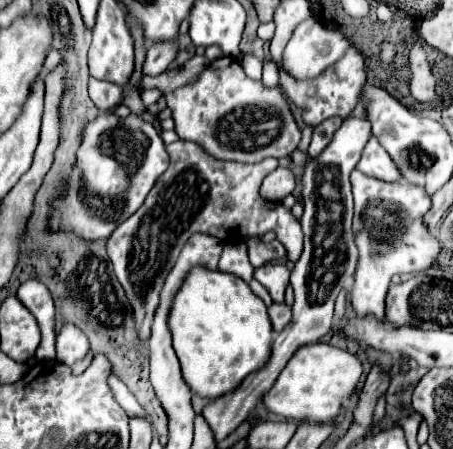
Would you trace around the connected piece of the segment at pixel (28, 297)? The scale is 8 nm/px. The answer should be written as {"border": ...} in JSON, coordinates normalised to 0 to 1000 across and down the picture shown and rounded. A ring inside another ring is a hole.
{"border":[[[55,626],[38,648],[42,670],[68,693],[91,733],[91,764],[82,773],[82,800],[121,800],[121,684],[113,653],[91,626]]]}

